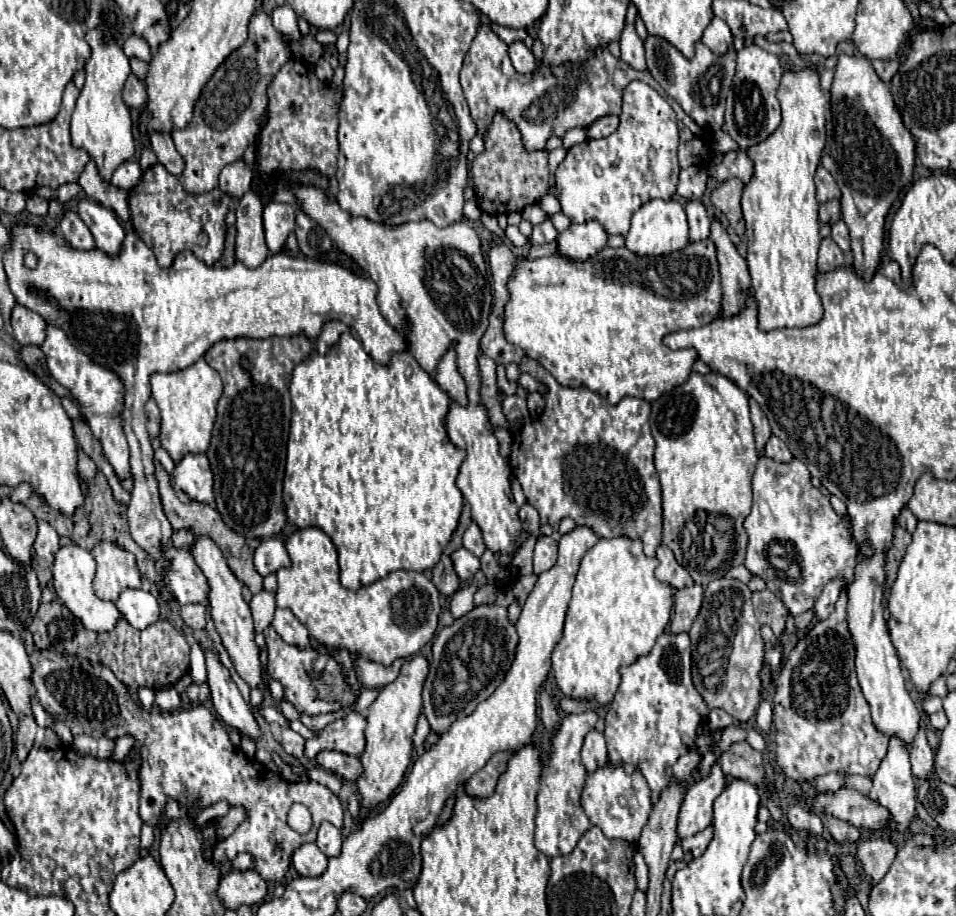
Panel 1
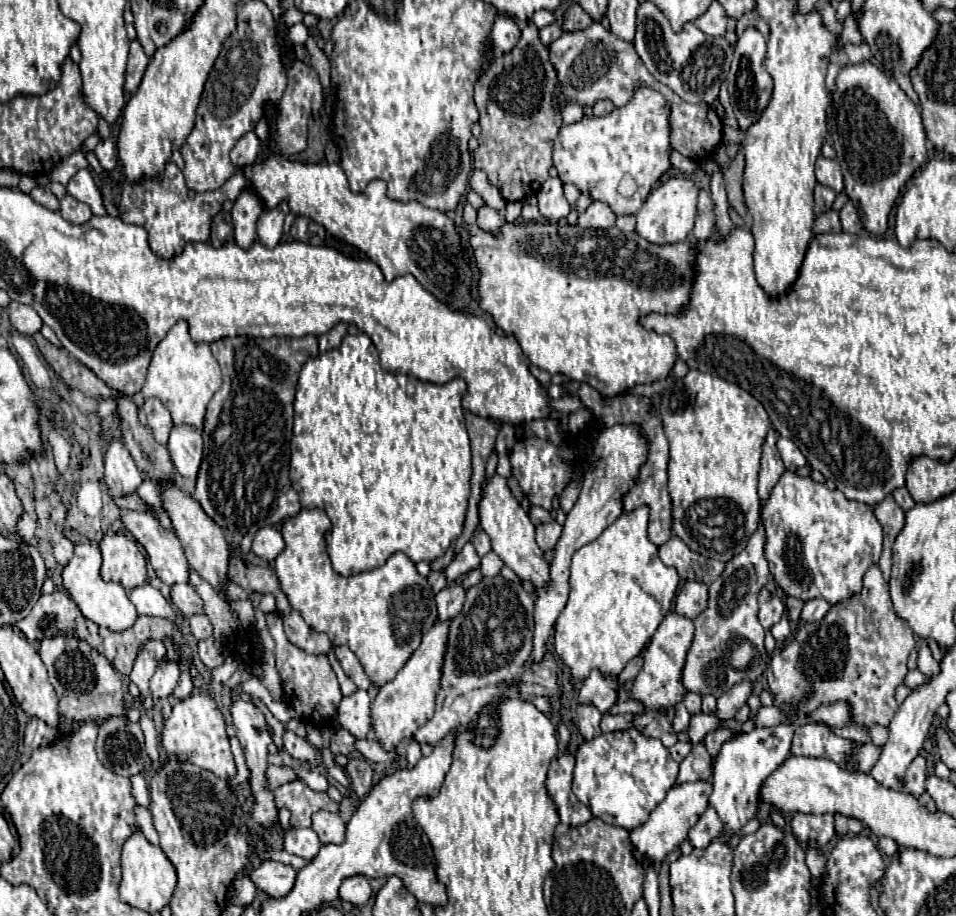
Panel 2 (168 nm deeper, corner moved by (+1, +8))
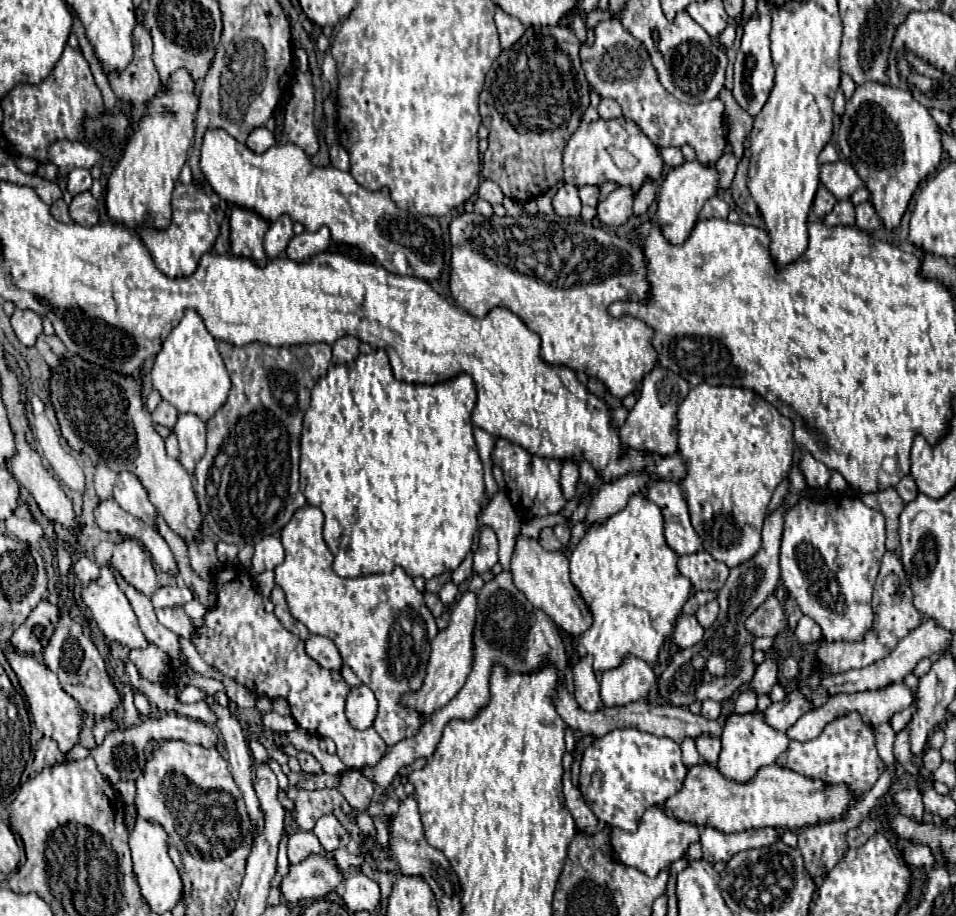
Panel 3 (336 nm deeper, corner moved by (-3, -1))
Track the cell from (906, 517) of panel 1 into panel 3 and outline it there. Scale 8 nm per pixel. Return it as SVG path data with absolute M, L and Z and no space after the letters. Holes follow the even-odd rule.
M906 475L906 477L896 485L896 491L898 491L898 495L902 497L902 501L904 501L904 503L912 503L912 501L916 499L916 495L918 495L916 483L912 481L912 477L910 477L910 475Z

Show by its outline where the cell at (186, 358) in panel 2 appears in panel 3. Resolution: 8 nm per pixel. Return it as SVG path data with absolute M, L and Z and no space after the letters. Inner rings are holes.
M188 309L182 321L162 343L162 351L154 359L152 385L164 401L178 409L178 413L194 413L202 421L212 419L214 413L224 405L230 391L230 377L218 353L218 343L206 331L196 311Z

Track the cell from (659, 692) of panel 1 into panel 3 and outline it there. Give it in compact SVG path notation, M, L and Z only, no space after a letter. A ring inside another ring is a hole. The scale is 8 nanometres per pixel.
M684 615L674 631L674 645L680 649L690 649L692 645L696 645L702 637L704 629L702 625L696 621L694 615Z

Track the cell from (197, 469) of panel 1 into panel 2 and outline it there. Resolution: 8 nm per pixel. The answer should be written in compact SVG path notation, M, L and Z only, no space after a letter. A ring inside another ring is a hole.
M190 424L174 426L170 432L168 450L176 472L188 480L196 480L202 460L202 432Z

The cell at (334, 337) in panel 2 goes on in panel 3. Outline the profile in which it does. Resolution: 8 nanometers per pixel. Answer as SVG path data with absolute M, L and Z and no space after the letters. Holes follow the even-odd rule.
M340 337L334 345L332 345L332 355L340 361L340 363L348 363L354 361L354 357L358 355L358 345L360 341L356 337Z

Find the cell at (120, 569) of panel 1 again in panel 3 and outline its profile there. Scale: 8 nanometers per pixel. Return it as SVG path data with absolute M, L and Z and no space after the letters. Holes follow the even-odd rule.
M124 539L122 543L118 543L114 547L110 565L124 577L128 585L138 589L140 593L150 597L158 589L158 579L152 567L152 559L138 541Z

